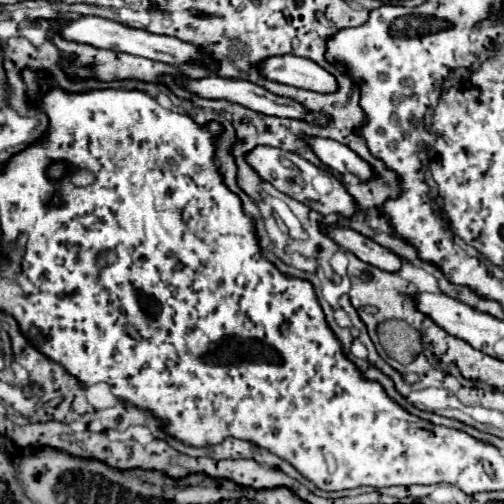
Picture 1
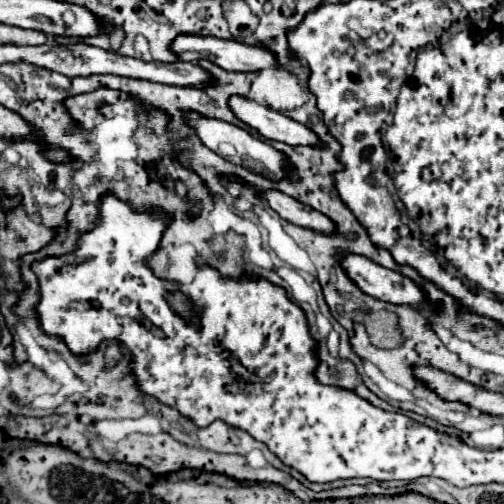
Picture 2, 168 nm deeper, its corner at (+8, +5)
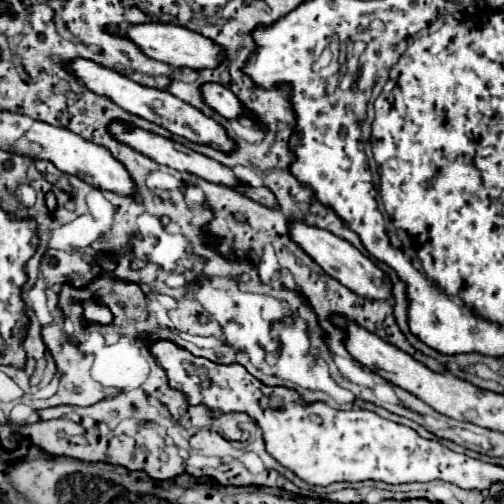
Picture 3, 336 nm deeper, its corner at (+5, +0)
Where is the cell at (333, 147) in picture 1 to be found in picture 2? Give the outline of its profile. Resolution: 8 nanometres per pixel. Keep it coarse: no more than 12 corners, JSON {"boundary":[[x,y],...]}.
{"boundary":[[232,96],[238,120],[268,140],[320,146],[316,134],[252,98]]}

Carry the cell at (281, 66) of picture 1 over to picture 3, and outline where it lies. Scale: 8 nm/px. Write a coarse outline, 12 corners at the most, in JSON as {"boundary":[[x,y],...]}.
{"boundary":[[179,25],[113,31],[171,67],[215,69],[225,49]]}

